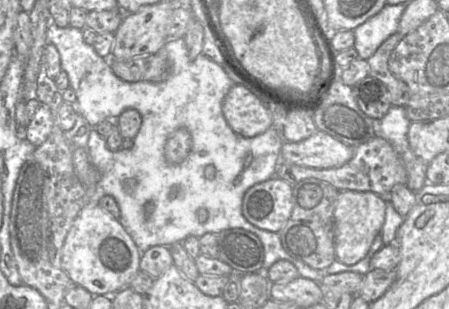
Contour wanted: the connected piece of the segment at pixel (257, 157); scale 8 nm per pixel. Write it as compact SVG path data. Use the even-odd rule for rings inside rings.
M51 23L46 32L47 43L56 47L60 55L61 68L68 75L69 87L77 97L77 118L75 125L64 131L65 137L73 148L86 148L90 162L101 174L99 194L112 196L120 209L119 221L133 239L140 252L153 246L167 246L182 242L188 236L201 237L206 233L219 233L226 229L242 228L255 234L262 242L264 261L260 271L267 277L269 268L279 260L286 260L296 267L300 277L320 283L325 271L313 269L304 262L290 256L283 248L279 233L260 229L251 224L242 213L245 192L255 184L275 176L281 162L283 138L272 126L255 137L242 137L235 133L226 122L223 112L223 100L235 84L225 70L206 55L201 53L194 60L188 57L184 38L169 39L164 45L164 52L171 63L171 74L162 82L138 81L126 82L117 77L110 66L108 58L99 56L92 45L83 40L82 29L74 27L60 28ZM126 109L136 109L142 117L142 124L134 137L134 144L128 150L112 151L94 128L104 119L116 119ZM185 127L191 134L192 146L188 157L178 165L169 164L164 156L167 137L175 129ZM208 165L215 168L215 177L208 179L204 171ZM153 202L155 209L147 215L145 204Z

